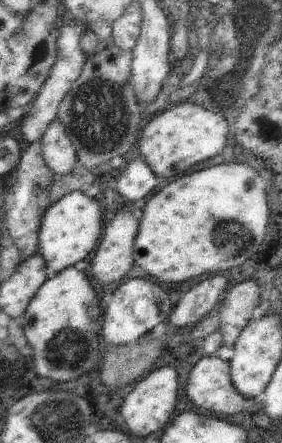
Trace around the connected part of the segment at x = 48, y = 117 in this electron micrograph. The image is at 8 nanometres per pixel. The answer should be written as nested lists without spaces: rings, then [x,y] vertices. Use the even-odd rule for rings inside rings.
[[[76,21],[71,25],[60,25],[58,27],[58,31],[61,34],[56,42],[56,47],[59,50],[58,58],[52,66],[50,75],[47,77],[40,93],[30,103],[29,114],[19,124],[25,140],[30,144],[39,141],[47,127],[56,119],[59,105],[67,96],[67,92],[71,90],[73,81],[79,78],[87,60],[84,50],[81,48],[80,40],[88,30],[90,29],[85,22]]]

